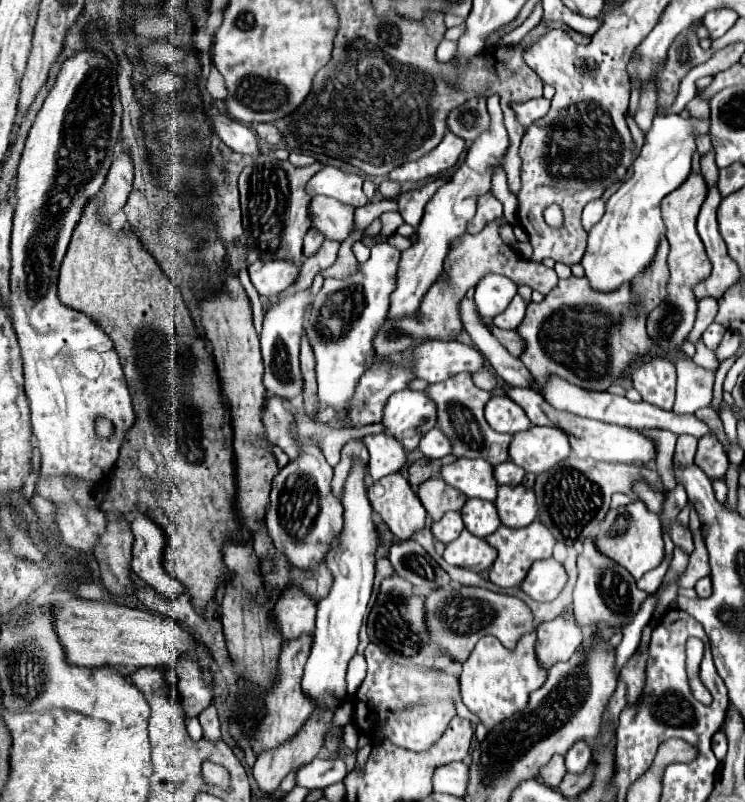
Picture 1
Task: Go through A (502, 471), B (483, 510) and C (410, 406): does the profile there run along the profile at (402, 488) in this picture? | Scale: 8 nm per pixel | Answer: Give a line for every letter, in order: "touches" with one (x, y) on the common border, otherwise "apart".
A: apart
B: apart
C: apart

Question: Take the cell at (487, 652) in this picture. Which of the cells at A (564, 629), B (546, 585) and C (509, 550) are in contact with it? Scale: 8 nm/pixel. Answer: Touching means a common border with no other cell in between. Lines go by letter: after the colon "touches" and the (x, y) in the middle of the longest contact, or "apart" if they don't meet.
A: touches (535, 652)
B: apart
C: apart

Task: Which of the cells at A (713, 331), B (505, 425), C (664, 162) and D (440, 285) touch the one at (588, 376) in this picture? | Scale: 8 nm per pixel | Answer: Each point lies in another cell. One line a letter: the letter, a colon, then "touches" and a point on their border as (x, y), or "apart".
A: apart
B: apart
C: touches (602, 292)
D: touches (553, 288)

